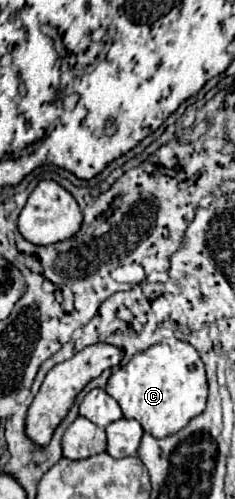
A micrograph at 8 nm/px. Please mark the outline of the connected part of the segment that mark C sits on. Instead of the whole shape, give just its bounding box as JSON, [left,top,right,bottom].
[105,340,207,438]

